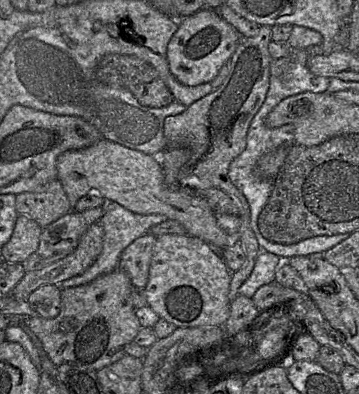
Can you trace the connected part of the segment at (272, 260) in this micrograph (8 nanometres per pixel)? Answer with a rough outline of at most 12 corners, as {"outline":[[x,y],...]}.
{"outline":[[261,250],[238,294],[251,298],[275,281],[279,256]]}

